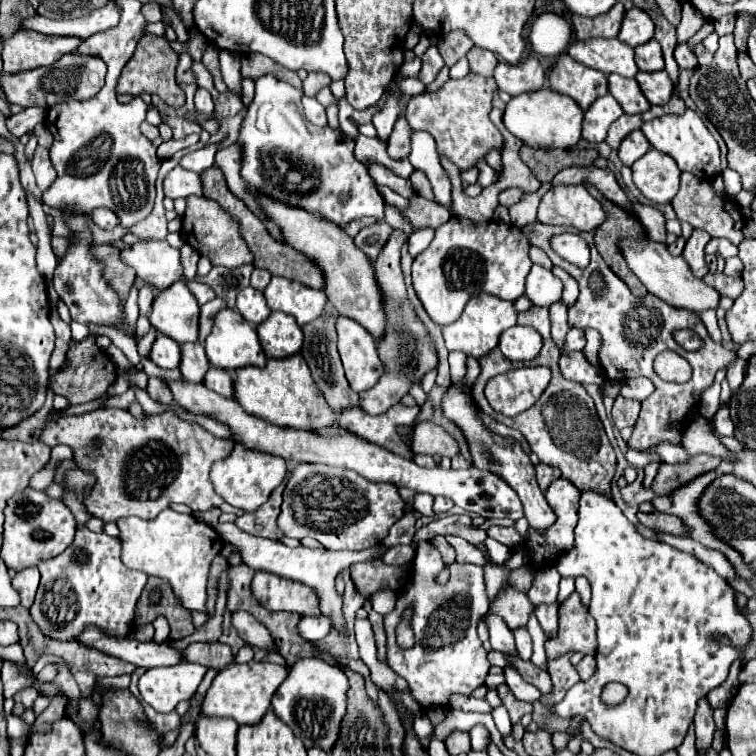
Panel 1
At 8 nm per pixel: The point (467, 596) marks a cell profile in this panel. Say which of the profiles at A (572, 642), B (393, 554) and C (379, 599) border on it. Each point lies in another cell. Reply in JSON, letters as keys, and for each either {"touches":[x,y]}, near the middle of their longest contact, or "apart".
{"A":"apart","B":{"touches":[413,558]},"C":{"touches":[393,608]}}

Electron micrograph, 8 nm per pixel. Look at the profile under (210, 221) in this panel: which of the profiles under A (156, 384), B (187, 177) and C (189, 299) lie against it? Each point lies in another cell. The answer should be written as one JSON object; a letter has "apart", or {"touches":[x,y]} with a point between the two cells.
{"A":"apart","B":{"touches":[194,195]},"C":"apart"}

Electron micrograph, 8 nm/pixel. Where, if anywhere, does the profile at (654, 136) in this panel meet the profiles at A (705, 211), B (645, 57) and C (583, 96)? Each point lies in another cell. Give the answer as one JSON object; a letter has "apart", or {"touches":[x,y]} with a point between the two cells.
{"A":{"touches":[696,176]},"B":"apart","C":"apart"}

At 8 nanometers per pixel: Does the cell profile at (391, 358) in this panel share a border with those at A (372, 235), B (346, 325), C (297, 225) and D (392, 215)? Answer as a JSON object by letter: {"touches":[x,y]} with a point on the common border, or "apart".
{"A":{"touches":[383,244]},"B":{"touches":[383,368]},"C":{"touches":[381,300]},"D":{"touches":[401,229]}}

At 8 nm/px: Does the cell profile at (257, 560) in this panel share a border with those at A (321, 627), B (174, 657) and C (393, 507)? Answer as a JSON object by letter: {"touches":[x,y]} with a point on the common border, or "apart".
{"A":{"touches":[330,619]},"B":"apart","C":{"touches":[341,550]}}

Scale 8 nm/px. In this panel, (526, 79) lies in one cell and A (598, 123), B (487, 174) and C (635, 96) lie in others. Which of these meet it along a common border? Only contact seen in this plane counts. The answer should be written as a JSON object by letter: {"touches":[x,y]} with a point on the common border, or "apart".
{"A":"apart","B":"apart","C":"apart"}

